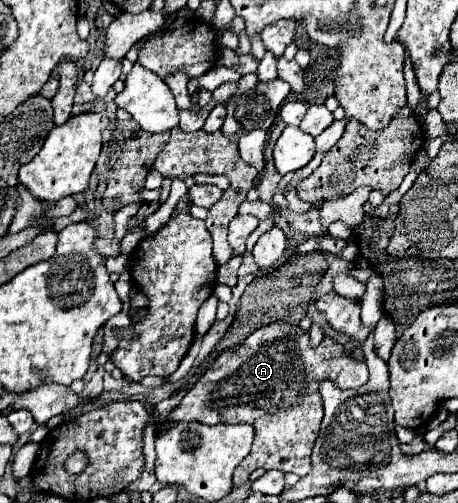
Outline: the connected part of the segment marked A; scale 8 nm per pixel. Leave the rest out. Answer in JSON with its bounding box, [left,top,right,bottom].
[157,321,369,487]

